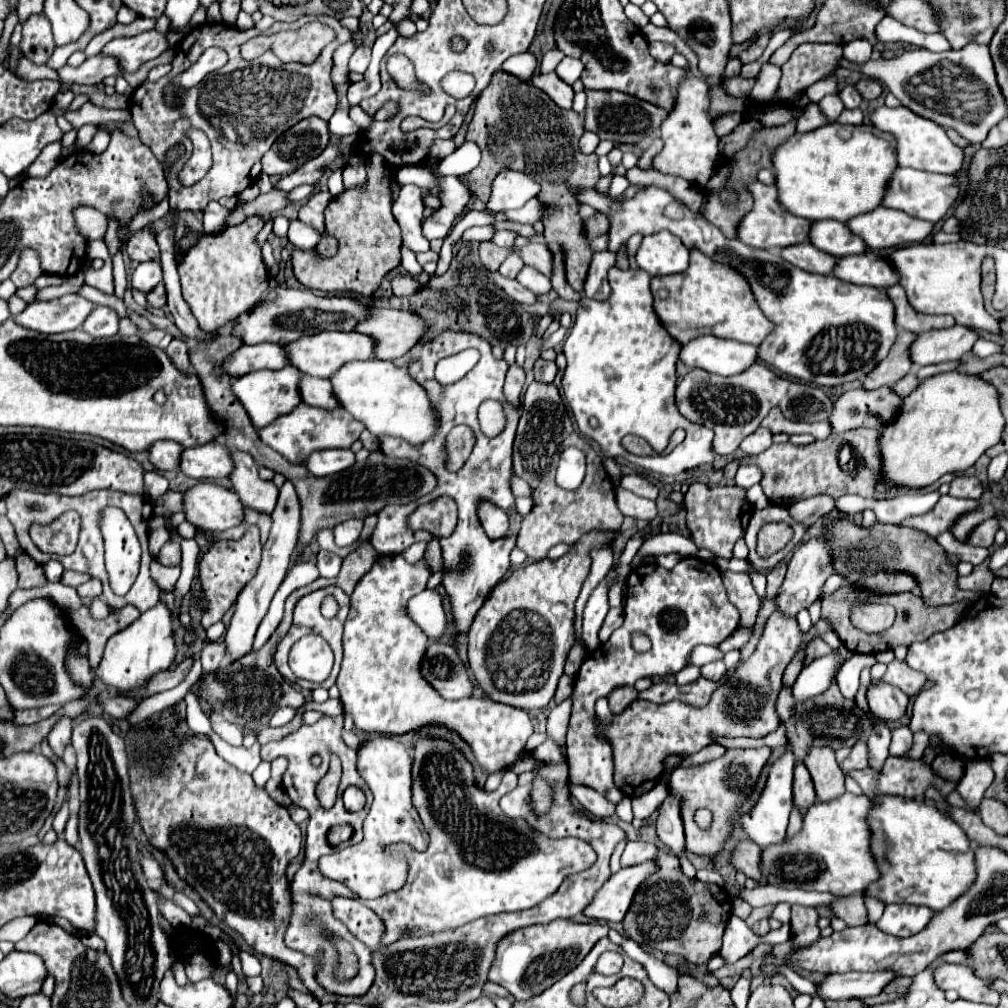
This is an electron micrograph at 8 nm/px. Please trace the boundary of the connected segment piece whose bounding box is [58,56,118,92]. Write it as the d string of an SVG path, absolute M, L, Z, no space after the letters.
M94 56L94 58L86 58L86 62L80 64L78 68L64 66L62 70L58 70L58 74L62 76L62 92L68 92L72 84L92 86L108 76L116 76L118 64L114 64L110 56L98 56L98 58Z

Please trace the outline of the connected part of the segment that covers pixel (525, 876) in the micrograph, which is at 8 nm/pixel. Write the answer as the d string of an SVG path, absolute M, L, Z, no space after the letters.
M420 738L414 746L414 806L418 808L420 818L424 820L424 828L430 834L430 846L426 852L417 852L406 843L397 843L384 848L387 854L403 854L407 856L408 876L406 884L396 890L380 896L378 900L366 900L366 904L384 920L386 934L382 944L390 944L400 938L404 928L414 934L438 932L446 928L458 928L482 916L498 914L498 912L514 912L532 908L546 898L550 898L564 876L578 874L594 864L597 855L590 844L580 838L562 838L548 840L542 838L540 832L530 828L524 820L512 820L502 814L498 802L500 796L516 788L516 774L504 774L502 784L494 792L478 790L472 784L472 766L462 758L462 754L448 742L442 740L426 740Z

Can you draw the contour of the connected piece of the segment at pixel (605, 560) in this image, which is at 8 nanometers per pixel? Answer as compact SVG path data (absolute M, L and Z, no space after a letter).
M604 546L600 550L592 550L592 568L590 568L590 574L582 586L582 592L576 600L576 606L574 606L574 612L576 612L576 620L574 620L574 630L576 630L576 638L578 638L578 644L584 646L584 652L590 654L590 650L586 648L584 640L582 640L582 612L584 612L584 606L590 598L590 594L594 592L594 588L604 580L604 576L610 572L612 568L612 546Z

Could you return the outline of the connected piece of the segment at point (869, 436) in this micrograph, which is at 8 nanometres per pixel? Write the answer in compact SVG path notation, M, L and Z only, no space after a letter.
M858 428L854 432L844 434L832 434L828 440L818 440L808 446L794 446L790 442L786 444L772 444L766 452L756 456L744 456L736 458L740 466L752 464L762 470L762 488L764 494L772 504L788 508L790 504L796 504L800 500L812 498L816 494L830 494L830 496L846 496L856 494L862 498L874 498L874 500L892 500L896 496L916 496L916 494L928 494L940 488L944 482L934 482L926 488L904 488L904 486L886 486L880 490L882 484L882 454L880 454L880 432L874 428Z

